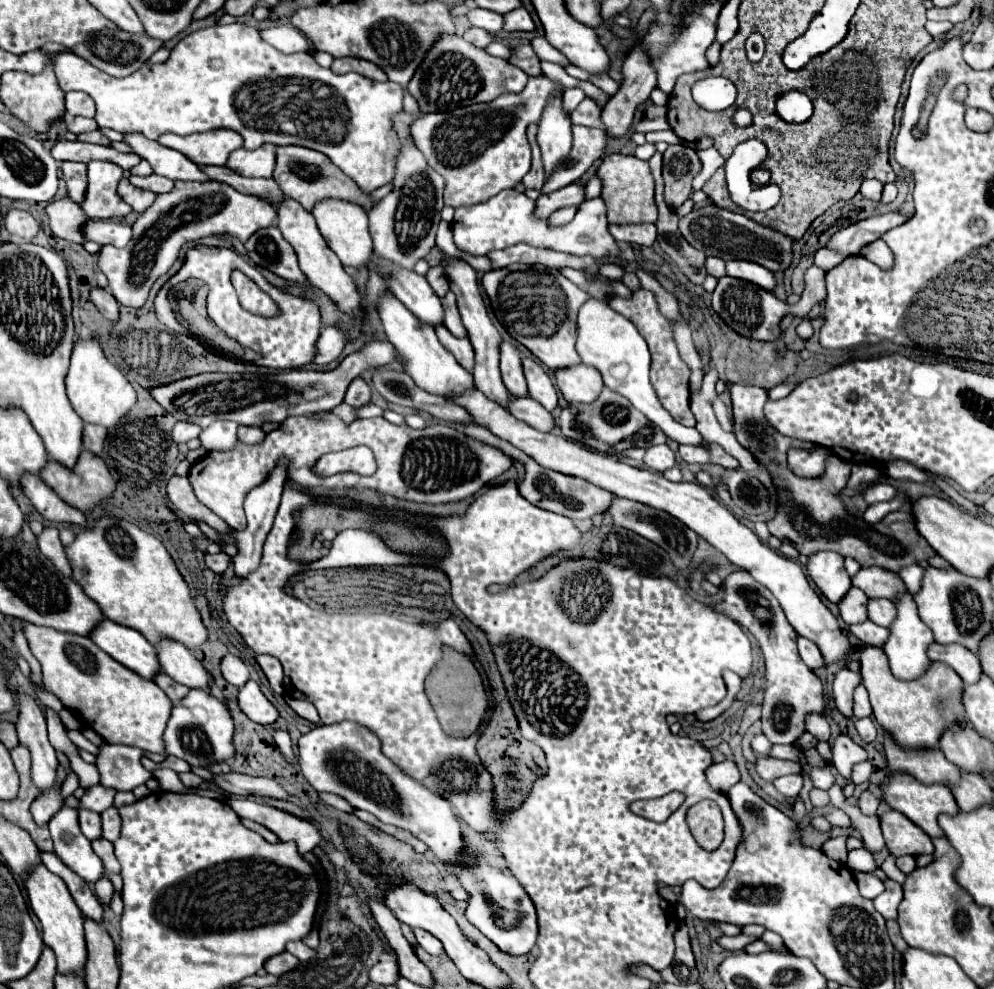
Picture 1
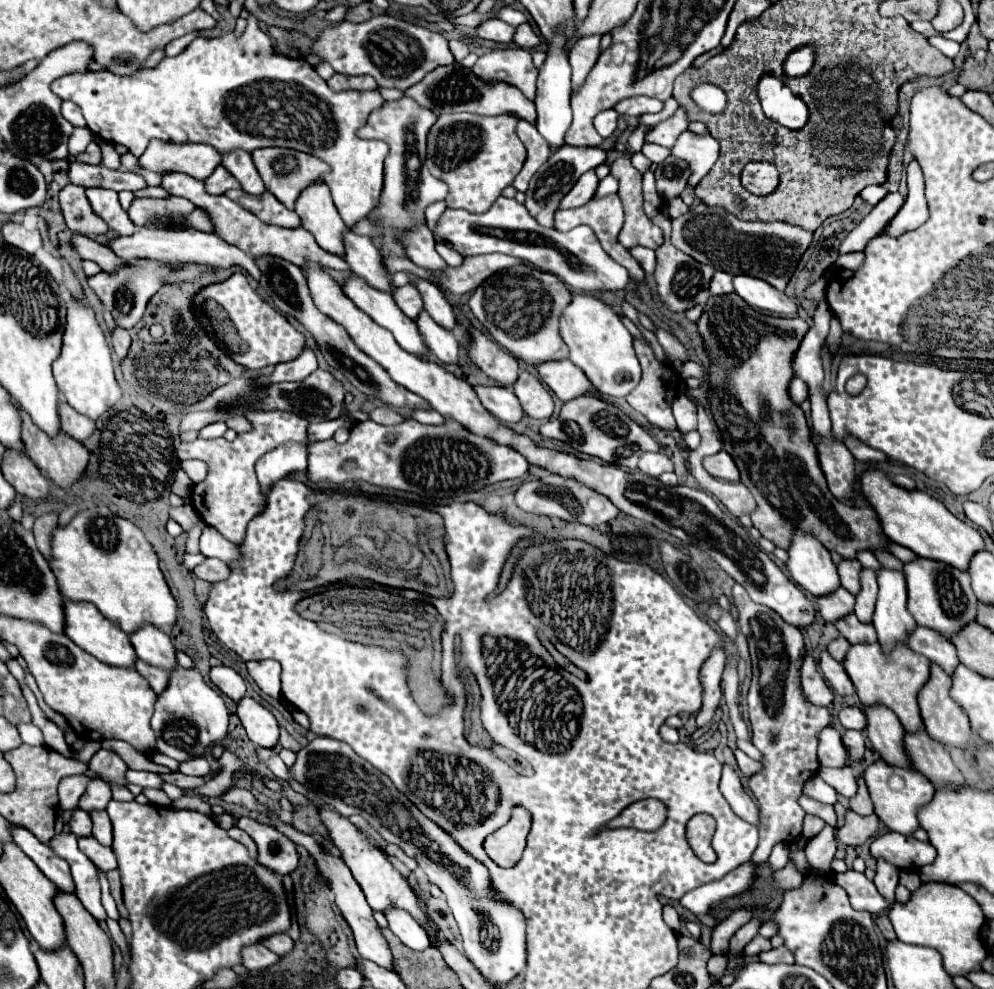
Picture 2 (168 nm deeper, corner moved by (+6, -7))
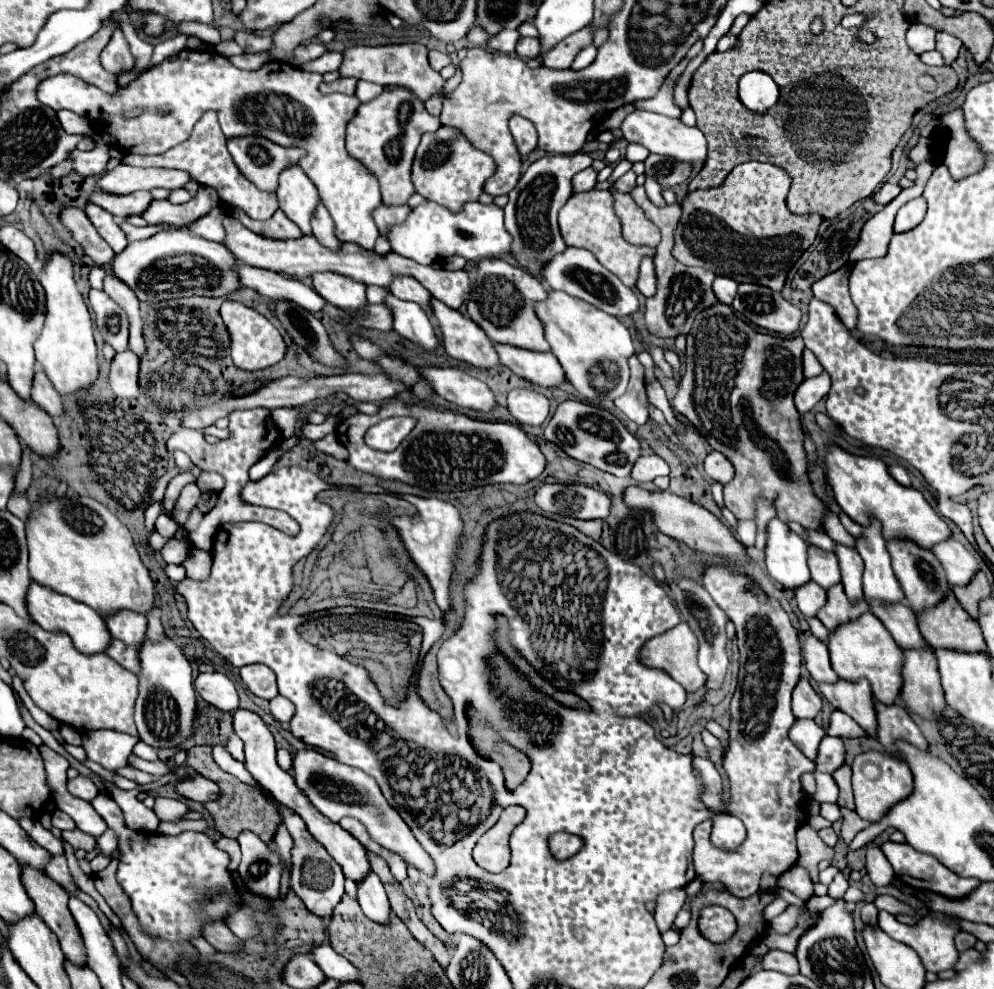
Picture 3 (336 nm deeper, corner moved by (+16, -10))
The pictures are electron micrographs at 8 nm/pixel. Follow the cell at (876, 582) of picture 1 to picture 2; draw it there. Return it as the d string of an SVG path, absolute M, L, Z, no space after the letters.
M842 560L838 564L838 574L840 574L842 588L846 588L852 594L858 594L860 572L862 572L862 566L858 564L858 560Z

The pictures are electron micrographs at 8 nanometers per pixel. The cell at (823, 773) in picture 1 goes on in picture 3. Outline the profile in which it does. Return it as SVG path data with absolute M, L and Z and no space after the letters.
M822 803L822 805L820 805L820 815L822 815L824 819L828 819L828 821L834 823L834 821L840 819L840 809L838 809L836 803L834 803L834 805L832 805L832 803Z

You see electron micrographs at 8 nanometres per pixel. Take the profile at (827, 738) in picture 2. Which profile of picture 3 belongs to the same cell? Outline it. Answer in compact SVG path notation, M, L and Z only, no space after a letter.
M796 719L796 723L790 727L790 739L792 739L792 743L808 759L816 759L818 745L820 745L824 735L826 735L826 731L820 725L816 725L812 719Z

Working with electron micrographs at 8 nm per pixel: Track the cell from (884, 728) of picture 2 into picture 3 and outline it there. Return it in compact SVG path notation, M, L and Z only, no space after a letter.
M838 679L836 683L816 683L824 699L838 711L848 713L870 737L876 737L876 711L872 703L872 689L866 679L848 683Z

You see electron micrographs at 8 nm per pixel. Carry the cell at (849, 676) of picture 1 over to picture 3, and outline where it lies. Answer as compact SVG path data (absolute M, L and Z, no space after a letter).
M808 635L806 641L802 643L802 653L804 653L804 663L806 669L810 671L814 681L824 681L824 683L836 683L838 675L830 667L830 657L828 657L828 647L814 635Z

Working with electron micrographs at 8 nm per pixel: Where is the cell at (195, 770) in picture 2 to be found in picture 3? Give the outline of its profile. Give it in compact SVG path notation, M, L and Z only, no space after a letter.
M130 755L130 757L128 757L128 765L136 767L136 769L140 769L140 771L146 771L146 773L150 773L150 775L154 775L154 777L162 777L162 775L170 773L170 769L168 769L166 763L162 763L162 761L144 761L144 759L136 757L136 755Z

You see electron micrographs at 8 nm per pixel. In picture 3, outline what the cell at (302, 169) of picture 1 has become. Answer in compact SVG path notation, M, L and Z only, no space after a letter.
M260 135L228 139L228 151L234 157L238 169L262 191L274 193L278 187L278 175L284 167L296 165L306 151L300 147L282 147Z

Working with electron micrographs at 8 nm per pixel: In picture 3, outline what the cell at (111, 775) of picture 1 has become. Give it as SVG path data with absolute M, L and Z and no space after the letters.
M110 729L88 731L82 735L82 739L84 739L82 747L84 747L88 759L96 761L112 771L128 765L126 759L132 753L134 745L140 741L140 737L110 731Z

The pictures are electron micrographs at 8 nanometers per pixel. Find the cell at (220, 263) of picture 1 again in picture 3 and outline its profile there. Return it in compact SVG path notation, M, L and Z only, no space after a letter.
M230 299L224 301L220 313L222 313L224 325L228 327L228 331L232 335L232 347L230 347L232 359L240 369L246 369L246 371L266 369L266 367L278 363L284 357L284 351L286 351L284 339L282 339L280 331L266 317L262 317L254 309L248 309L242 303L236 303L236 301L230 301Z

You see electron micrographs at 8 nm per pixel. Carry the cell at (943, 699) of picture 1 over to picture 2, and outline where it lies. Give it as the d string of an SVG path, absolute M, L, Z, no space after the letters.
M854 644L846 654L844 670L848 672L862 706L888 706L896 712L906 732L918 732L924 728L916 700L930 676L930 662L924 656L910 648L896 648L894 654L884 656L880 644Z

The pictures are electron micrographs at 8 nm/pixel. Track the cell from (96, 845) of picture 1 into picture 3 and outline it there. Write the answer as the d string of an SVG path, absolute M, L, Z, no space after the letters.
M72 829L72 831L62 831L62 839L68 841L74 849L84 849L84 851L92 851L96 847L96 839L80 829Z

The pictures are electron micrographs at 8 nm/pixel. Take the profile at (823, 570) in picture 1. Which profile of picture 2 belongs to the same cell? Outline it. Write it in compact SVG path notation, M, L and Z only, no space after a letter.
M794 532L788 556L790 560L786 566L790 578L816 598L828 596L840 588L838 570L830 558L830 552L814 536Z

